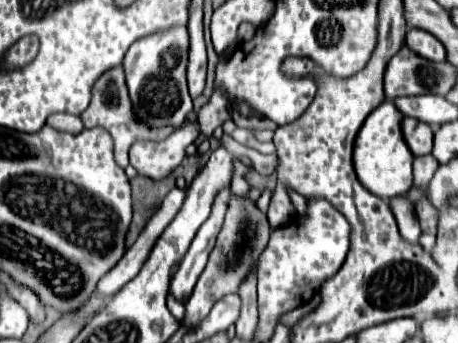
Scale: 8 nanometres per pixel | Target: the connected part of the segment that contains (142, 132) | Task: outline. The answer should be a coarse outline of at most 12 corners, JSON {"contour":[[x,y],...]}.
{"contour":[[123,67],[97,79],[81,113],[85,127],[103,127],[115,161],[129,165],[137,141],[159,143],[175,127],[149,131],[133,119]]}

